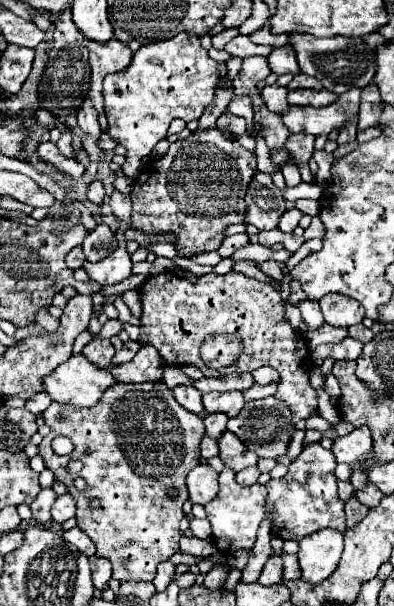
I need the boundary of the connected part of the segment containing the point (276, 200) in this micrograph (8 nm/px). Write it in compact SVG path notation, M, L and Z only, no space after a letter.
M257 173L253 177L245 201L247 201L245 223L251 223L261 231L277 229L279 217L287 211L281 191L275 187L271 175L265 173Z

